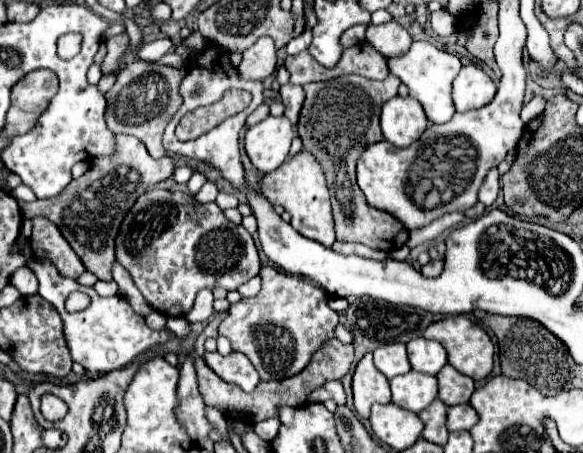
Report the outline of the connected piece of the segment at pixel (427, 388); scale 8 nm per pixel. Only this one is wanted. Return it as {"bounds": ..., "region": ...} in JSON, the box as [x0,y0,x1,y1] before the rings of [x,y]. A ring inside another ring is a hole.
{"bounds":[391,370,437,414],"region":[[[411,370],[391,380],[391,392],[393,404],[417,414],[437,398],[437,378]]]}

